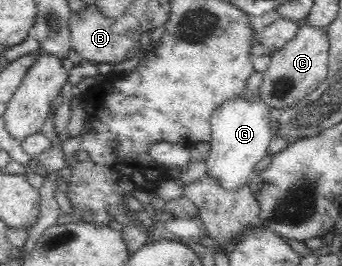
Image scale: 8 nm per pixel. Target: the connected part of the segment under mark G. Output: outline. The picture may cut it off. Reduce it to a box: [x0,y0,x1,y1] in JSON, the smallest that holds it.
[205,95,273,192]

